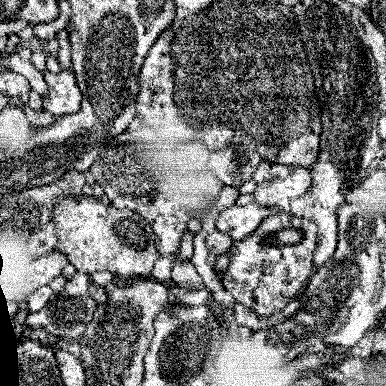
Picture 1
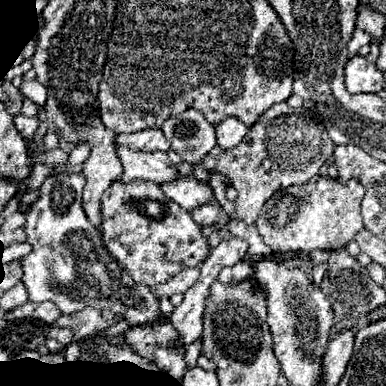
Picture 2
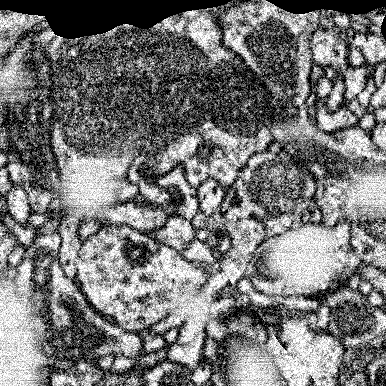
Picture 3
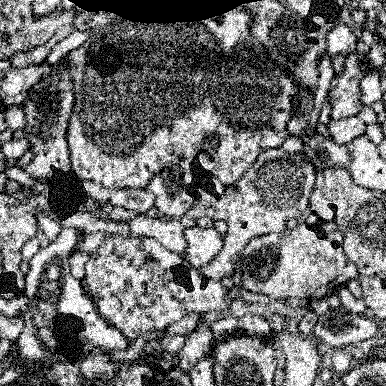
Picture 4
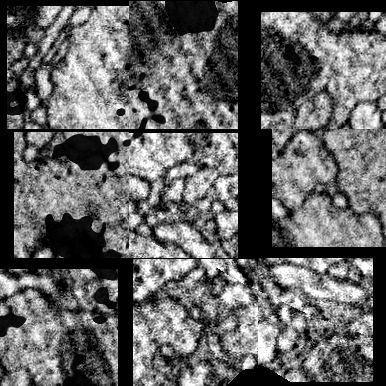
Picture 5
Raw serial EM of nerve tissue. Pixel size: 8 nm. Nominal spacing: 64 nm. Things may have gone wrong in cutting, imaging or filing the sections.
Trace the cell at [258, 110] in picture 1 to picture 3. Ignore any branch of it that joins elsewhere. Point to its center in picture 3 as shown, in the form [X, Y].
[153, 90]

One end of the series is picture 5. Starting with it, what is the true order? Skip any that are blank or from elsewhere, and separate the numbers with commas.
5, 4, 3, 2, 1

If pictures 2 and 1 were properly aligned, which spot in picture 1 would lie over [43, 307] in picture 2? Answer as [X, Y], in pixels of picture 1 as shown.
[373, 342]

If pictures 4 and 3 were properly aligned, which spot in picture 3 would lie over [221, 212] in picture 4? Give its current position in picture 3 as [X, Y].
[224, 222]

